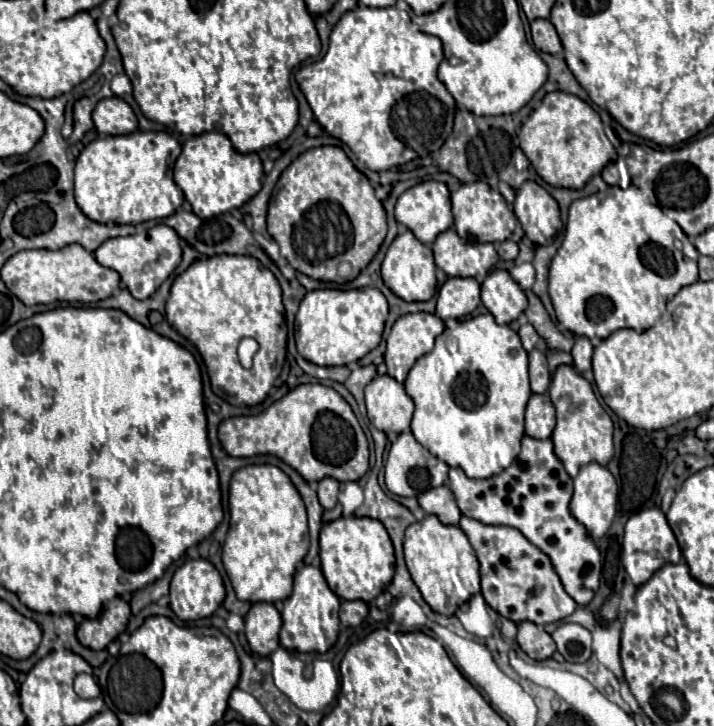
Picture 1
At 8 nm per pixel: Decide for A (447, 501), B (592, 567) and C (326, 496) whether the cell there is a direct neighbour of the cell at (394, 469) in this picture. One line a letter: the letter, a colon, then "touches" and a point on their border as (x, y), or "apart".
A: touches (431, 489)
B: touches (448, 475)
C: apart

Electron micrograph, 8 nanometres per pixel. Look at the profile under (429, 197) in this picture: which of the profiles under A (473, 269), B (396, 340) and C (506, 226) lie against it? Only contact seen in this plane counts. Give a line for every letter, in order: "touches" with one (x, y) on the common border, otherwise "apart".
A: touches (439, 234)
B: apart
C: touches (451, 209)

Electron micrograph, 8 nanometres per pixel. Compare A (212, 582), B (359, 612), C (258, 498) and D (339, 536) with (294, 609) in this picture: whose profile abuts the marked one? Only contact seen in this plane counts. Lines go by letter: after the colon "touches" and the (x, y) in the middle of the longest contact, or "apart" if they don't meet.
A: apart
B: touches (338, 614)
C: touches (292, 582)
D: touches (327, 583)

